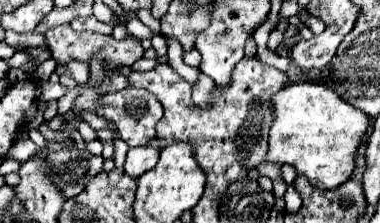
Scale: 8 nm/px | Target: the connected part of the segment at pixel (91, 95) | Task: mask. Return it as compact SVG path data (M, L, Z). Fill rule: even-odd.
M61 26L61 28L53 28L49 32L45 32L45 38L47 38L47 46L51 50L51 58L57 60L57 64L69 64L69 62L87 62L89 64L89 80L87 80L87 88L83 84L79 84L77 88L81 88L83 92L75 98L73 102L73 118L71 120L65 120L65 130L63 134L71 134L71 128L77 130L79 122L77 118L83 118L85 112L91 112L91 114L97 114L97 106L101 106L101 92L99 92L99 86L103 80L111 78L113 74L119 74L121 72L121 66L133 66L139 58L143 58L143 46L141 46L141 40L135 38L135 36L127 36L123 40L115 40L113 36L103 36L103 34L95 34L95 32L75 32L73 28L69 26Z

